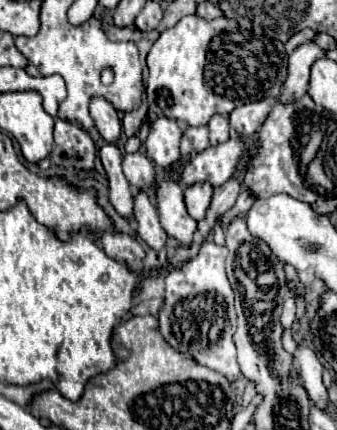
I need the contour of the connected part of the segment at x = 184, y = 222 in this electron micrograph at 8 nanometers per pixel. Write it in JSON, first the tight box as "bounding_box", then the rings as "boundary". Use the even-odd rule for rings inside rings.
{"bounding_box":[155,178,197,246],"boundary":[[[165,178],[157,182],[155,194],[157,194],[159,220],[165,232],[177,238],[179,244],[185,244],[185,246],[191,244],[197,222],[187,214],[185,200],[183,200],[183,186],[177,180]]]}

